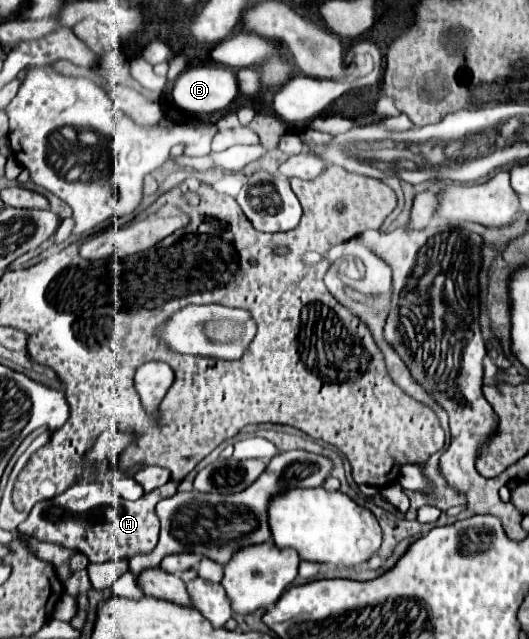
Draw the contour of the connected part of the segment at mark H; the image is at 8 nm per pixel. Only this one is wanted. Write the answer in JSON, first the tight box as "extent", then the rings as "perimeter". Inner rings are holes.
{"extent":[18,479,178,563],"perimeter":[[[170,479],[160,489],[142,495],[138,501],[124,501],[118,497],[110,483],[74,483],[64,493],[40,501],[32,507],[28,519],[20,523],[18,531],[44,541],[62,545],[72,551],[84,553],[92,563],[104,563],[110,559],[130,559],[138,553],[150,553],[158,543],[160,521],[156,517],[156,503],[178,491],[178,481]]]}

